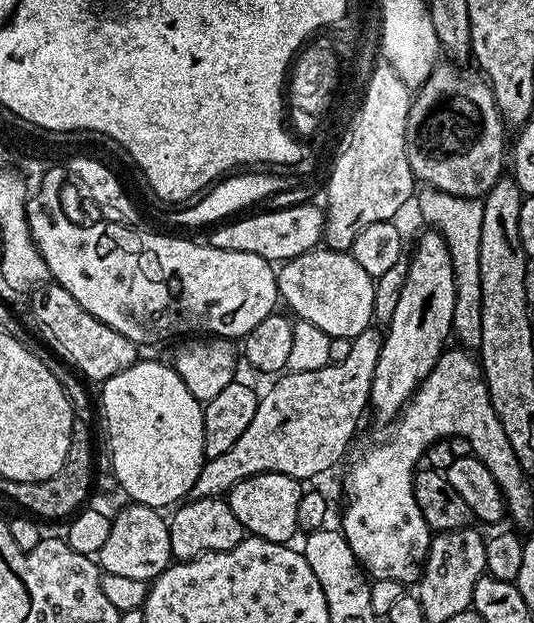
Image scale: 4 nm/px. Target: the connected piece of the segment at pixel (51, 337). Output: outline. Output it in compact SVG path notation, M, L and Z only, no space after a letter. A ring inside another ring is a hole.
M43 283L29 297L30 313L38 324L37 332L41 340L63 361L73 366L87 382L101 383L112 379L112 375L120 375L120 371L140 360L139 346L132 339L120 335L120 331L84 311L84 307L80 307L80 303L76 303L76 299L72 299L72 295L68 295L68 291L57 283Z

